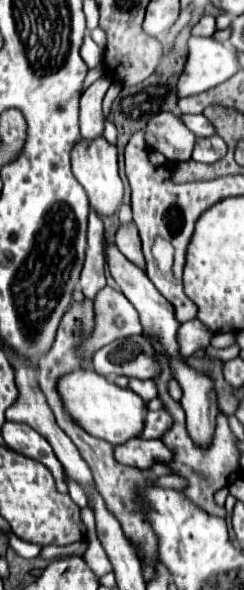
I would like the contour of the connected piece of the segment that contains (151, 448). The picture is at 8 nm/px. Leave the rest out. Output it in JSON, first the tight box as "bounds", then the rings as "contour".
{"bounds":[114,437,172,471],"contour":[[[134,437],[128,443],[114,447],[114,459],[122,465],[132,465],[146,471],[154,463],[168,463],[172,459],[172,453],[160,439],[148,441]]]}

